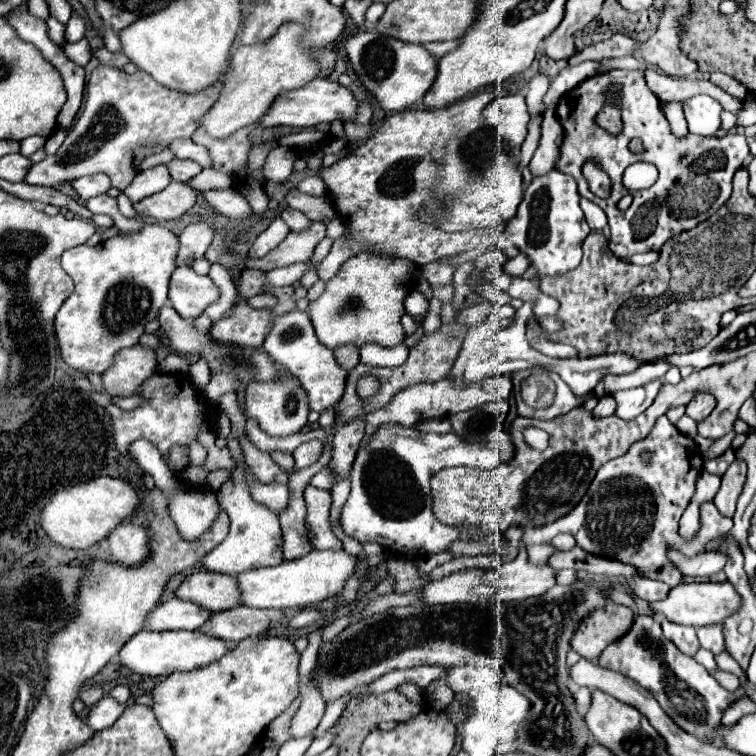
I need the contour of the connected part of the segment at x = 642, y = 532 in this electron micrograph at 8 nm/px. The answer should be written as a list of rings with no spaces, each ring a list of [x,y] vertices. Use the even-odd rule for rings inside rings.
[[[660,416],[652,432],[644,440],[632,444],[632,448],[612,466],[612,472],[624,472],[626,476],[596,476],[584,500],[580,500],[564,520],[556,520],[556,524],[548,524],[548,528],[526,528],[522,544],[542,544],[558,532],[570,532],[586,552],[600,552],[600,556],[628,560],[644,570],[648,578],[676,586],[682,580],[682,572],[668,560],[666,550],[672,546],[686,556],[696,556],[710,540],[732,528],[732,520],[722,516],[714,504],[706,502],[700,506],[700,532],[692,540],[678,534],[680,516],[696,490],[696,478],[702,468],[704,460],[694,440],[684,436],[666,416]],[[642,452],[654,454],[648,464],[642,462]]]

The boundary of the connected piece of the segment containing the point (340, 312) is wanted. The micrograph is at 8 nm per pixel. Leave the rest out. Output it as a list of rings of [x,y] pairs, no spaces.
[[[362,252],[350,258],[340,268],[340,272],[326,282],[324,294],[318,300],[310,302],[308,312],[310,312],[318,340],[328,348],[336,348],[348,342],[356,346],[362,346],[364,342],[378,342],[380,346],[396,346],[404,342],[404,330],[400,328],[400,318],[404,316],[404,296],[408,294],[408,290],[412,290],[412,284],[414,284],[414,278],[412,278],[414,270],[416,266],[408,258],[380,258],[368,252]]]

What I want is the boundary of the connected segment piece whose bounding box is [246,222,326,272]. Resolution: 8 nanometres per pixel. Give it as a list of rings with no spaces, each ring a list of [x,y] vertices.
[[[312,222],[309,228],[302,232],[290,232],[274,250],[270,250],[264,258],[246,258],[246,268],[256,270],[272,270],[276,266],[288,266],[300,260],[310,260],[318,242],[326,236],[326,225],[322,222]]]

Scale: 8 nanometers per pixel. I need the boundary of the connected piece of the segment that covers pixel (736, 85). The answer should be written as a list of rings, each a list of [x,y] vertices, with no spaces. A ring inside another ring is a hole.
[[[712,73],[709,81],[717,85],[718,88],[722,88],[724,92],[738,99],[746,99],[747,89],[743,84],[740,84],[736,78],[732,78],[732,76],[724,73]]]

